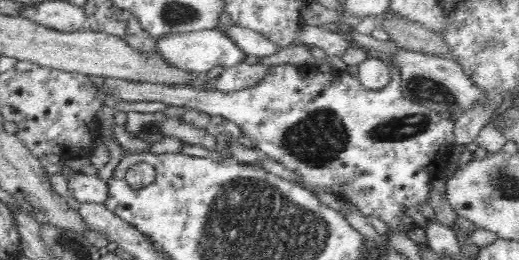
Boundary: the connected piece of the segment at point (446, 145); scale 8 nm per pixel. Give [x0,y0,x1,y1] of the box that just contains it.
[90,61,456,233]

